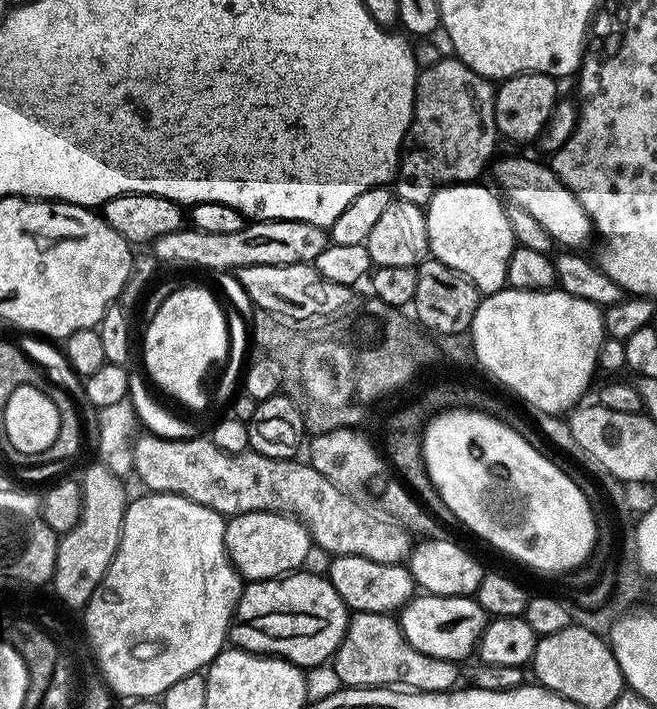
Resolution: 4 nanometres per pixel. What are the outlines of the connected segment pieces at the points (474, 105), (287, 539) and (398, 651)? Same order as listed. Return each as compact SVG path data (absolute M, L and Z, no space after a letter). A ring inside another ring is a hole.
M455 58L449 60L440 60L437 64L432 64L428 69L419 73L416 82L416 98L412 106L412 125L408 127L408 134L406 137L406 147L400 154L400 167L396 169L394 177L394 192L397 197L406 202L414 202L421 206L427 205L428 199L432 197L439 188L443 188L445 184L467 184L469 182L476 182L481 179L480 176L484 172L484 167L493 163L496 152L496 140L498 141L498 133L496 130L496 119L494 118L494 102L496 101L496 88L493 81L479 76L474 70L470 70L470 66L466 66L462 61Z
M247 512L233 516L224 525L228 558L245 581L275 580L303 569L308 551L313 551L312 533L303 520L283 512Z
M357 612L348 621L348 629L334 657L334 667L341 685L350 688L376 688L387 680L416 684L422 688L457 687L460 672L455 663L430 654L422 654L410 646L400 629L400 621L386 612Z

